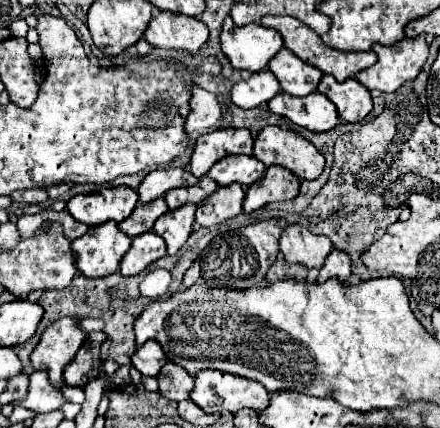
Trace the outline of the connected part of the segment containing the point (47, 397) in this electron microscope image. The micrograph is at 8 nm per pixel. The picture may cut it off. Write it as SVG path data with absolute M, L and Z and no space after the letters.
M37 370L29 376L29 394L25 402L19 402L21 406L35 410L35 412L53 412L59 410L67 400L63 394L49 382L45 370Z

